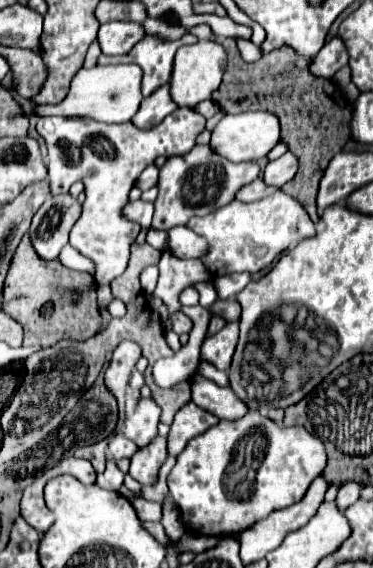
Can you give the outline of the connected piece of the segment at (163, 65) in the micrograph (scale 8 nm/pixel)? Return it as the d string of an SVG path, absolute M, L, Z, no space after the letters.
M186 33L178 41L162 41L158 37L144 37L142 41L138 41L132 47L130 53L116 55L116 57L100 55L98 63L100 65L136 63L142 69L142 93L144 93L144 97L148 97L152 91L156 91L158 87L162 87L170 81L172 59L174 59L174 53L178 51L178 47L196 43L196 41L198 41L198 37L194 37L192 33Z

